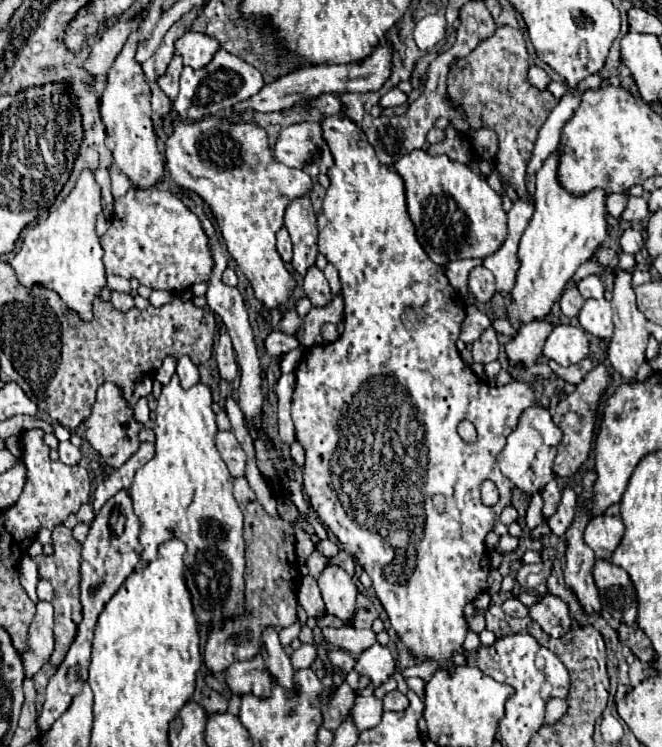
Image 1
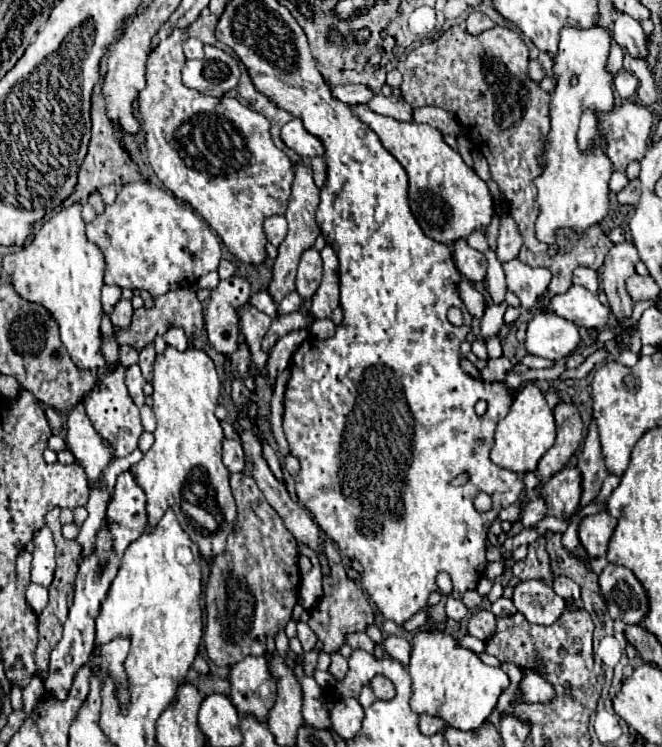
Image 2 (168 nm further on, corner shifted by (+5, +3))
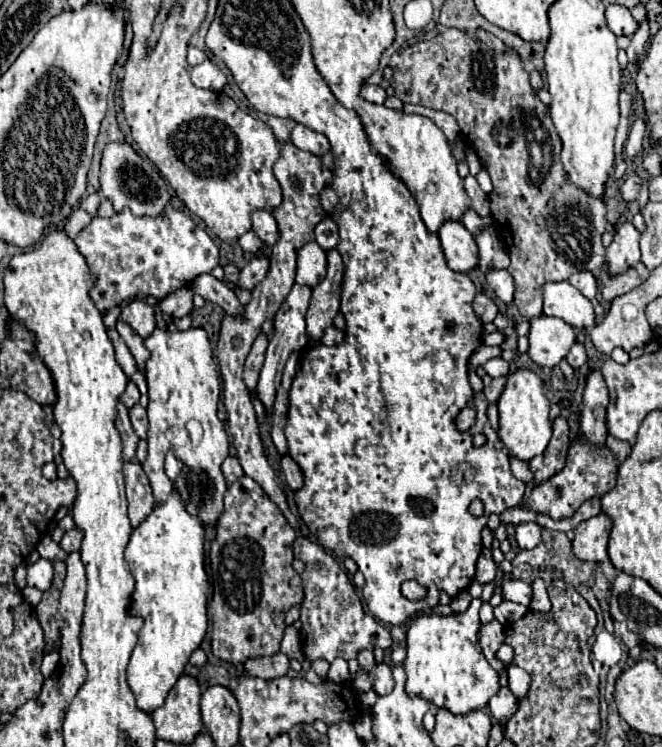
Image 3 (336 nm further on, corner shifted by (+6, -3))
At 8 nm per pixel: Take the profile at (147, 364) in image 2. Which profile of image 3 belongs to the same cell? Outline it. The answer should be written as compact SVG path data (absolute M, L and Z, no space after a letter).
M117 321L117 331L119 331L119 335L121 335L121 339L125 341L125 345L129 347L129 351L131 351L131 355L135 357L135 361L137 361L137 367L141 369L141 373L145 373L145 363L147 363L147 359L149 359L149 351L147 351L147 347L145 347L145 341L143 341L143 337L137 333L137 331L133 331L125 321Z

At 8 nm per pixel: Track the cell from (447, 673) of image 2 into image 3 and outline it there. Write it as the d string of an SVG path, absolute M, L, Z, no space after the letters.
M473 599L465 613L449 617L421 615L411 623L407 631L407 659L403 663L407 673L407 695L423 697L427 703L445 707L453 715L469 715L469 711L481 711L487 707L489 699L501 689L501 685L499 673L487 663L477 641L481 603L481 599Z

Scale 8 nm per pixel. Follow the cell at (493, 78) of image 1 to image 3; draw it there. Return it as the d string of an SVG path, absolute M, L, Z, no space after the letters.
M447 29L445 33L439 33L429 41L415 43L401 53L401 63L393 73L391 87L395 89L395 97L403 103L423 105L453 115L461 125L465 143L475 149L481 165L487 169L493 181L493 191L489 193L491 215L495 217L497 231L503 235L509 249L511 265L507 271L513 275L515 305L523 317L533 319L541 315L541 287L545 283L567 281L577 271L595 271L603 267L605 247L601 243L601 235L605 231L605 203L603 199L589 197L567 183L567 175L559 159L561 141L551 123L549 109L539 101L537 93L529 85L529 73L523 69L523 63L513 49L497 53L459 29Z

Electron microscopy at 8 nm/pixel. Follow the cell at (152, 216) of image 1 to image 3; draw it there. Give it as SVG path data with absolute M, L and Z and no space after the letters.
M165 207L165 211L155 217L149 217L149 215L135 217L129 209L119 211L109 219L95 217L75 237L75 243L81 255L87 259L89 269L97 275L97 283L91 289L91 299L101 313L107 313L117 303L137 295L153 295L157 301L161 301L165 299L165 295L171 295L181 287L191 287L197 275L211 273L219 265L219 249L213 243L213 239L207 235L207 231L201 225L197 225L189 215L185 215L183 211L177 211L175 207Z

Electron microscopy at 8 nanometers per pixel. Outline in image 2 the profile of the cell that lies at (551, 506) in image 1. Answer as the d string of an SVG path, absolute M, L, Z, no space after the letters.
M538 497L536 501L530 501L522 513L522 525L524 527L536 527L542 519L546 517L546 503L542 501L542 497Z

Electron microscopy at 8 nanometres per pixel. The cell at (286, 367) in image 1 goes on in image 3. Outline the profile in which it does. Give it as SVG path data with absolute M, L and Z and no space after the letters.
M295 285L291 289L291 293L287 295L285 303L281 305L281 309L277 311L275 315L275 331L273 331L273 337L269 341L269 347L267 347L267 355L265 355L265 365L261 369L261 377L259 377L259 383L257 383L257 395L259 399L263 401L265 405L265 411L269 413L271 407L273 407L273 401L275 401L275 393L277 393L277 387L281 385L281 375L283 375L283 367L289 359L289 355L293 351L301 351L309 345L309 335L305 331L305 311L307 311L307 305L309 305L309 295L311 295L311 289L305 287L305 285Z

